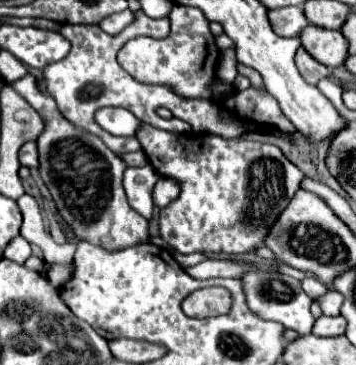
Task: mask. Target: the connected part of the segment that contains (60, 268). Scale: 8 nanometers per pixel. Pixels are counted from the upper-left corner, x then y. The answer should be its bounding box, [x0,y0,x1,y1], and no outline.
[45,261,75,287]

